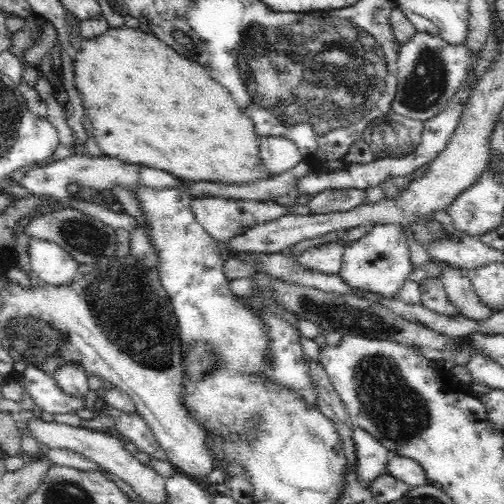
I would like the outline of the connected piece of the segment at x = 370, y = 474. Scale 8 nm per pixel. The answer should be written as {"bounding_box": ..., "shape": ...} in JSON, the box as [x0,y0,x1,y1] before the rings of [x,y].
{"bounding_box":[353,426,391,488],"shape":[[[358,426],[354,429],[353,439],[356,448],[356,455],[359,458],[359,462],[357,465],[358,468],[356,468],[356,470],[357,472],[359,472],[361,480],[364,480],[364,482],[369,484],[370,488],[370,482],[372,482],[372,480],[374,480],[376,476],[382,476],[384,474],[387,474],[388,470],[386,469],[386,466],[389,464],[389,460],[391,457],[390,452],[386,448],[384,448],[384,446],[380,442],[378,442],[378,439],[374,439],[374,437],[372,437],[368,432],[366,432],[366,430]]]}

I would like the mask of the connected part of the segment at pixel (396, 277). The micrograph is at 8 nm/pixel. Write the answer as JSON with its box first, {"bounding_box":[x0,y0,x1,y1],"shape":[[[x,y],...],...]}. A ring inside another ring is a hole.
{"bounding_box":[338,224,411,298],"shape":[[[391,224],[370,228],[370,232],[344,248],[338,276],[348,288],[363,294],[375,294],[377,298],[395,298],[411,272],[409,246],[405,231]]]}

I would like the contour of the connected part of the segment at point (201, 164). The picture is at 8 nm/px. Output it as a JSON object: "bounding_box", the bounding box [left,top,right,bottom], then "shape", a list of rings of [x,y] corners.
{"bounding_box":[73,25,274,186],"shape":[[[126,25],[110,28],[97,40],[82,42],[73,56],[73,65],[76,88],[82,94],[85,114],[104,155],[128,164],[166,170],[176,178],[191,182],[250,186],[274,177],[262,163],[260,136],[254,121],[232,100],[229,91],[214,82],[198,61],[177,53],[153,33],[146,34]]]}

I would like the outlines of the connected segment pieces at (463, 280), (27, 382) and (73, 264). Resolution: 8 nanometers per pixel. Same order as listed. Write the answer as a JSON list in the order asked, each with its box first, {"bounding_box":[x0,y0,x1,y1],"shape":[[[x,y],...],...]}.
[{"bounding_box":[440,265,494,322],"shape":[[[446,265],[440,274],[440,280],[448,299],[464,318],[474,322],[486,322],[494,313],[478,296],[470,278],[463,274],[462,269]]]},{"bounding_box":[17,366,84,414],"shape":[[[35,366],[27,368],[17,375],[17,383],[22,386],[28,398],[34,400],[36,408],[46,414],[74,413],[84,408],[84,398],[70,398],[56,386],[52,376]]]},{"bounding_box":[28,237,80,285],"shape":[[[29,237],[28,254],[33,275],[52,285],[67,283],[75,277],[80,264],[68,251],[54,242]]]}]

